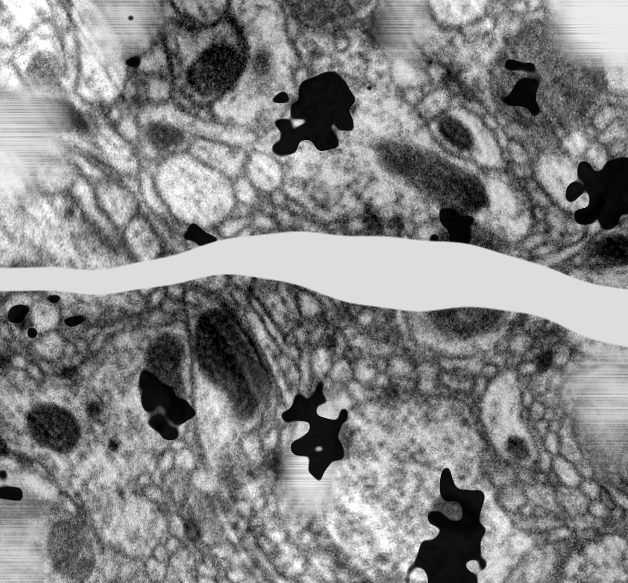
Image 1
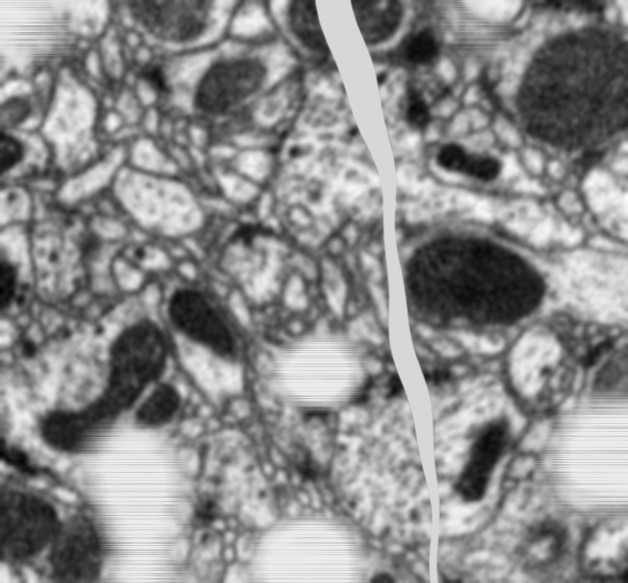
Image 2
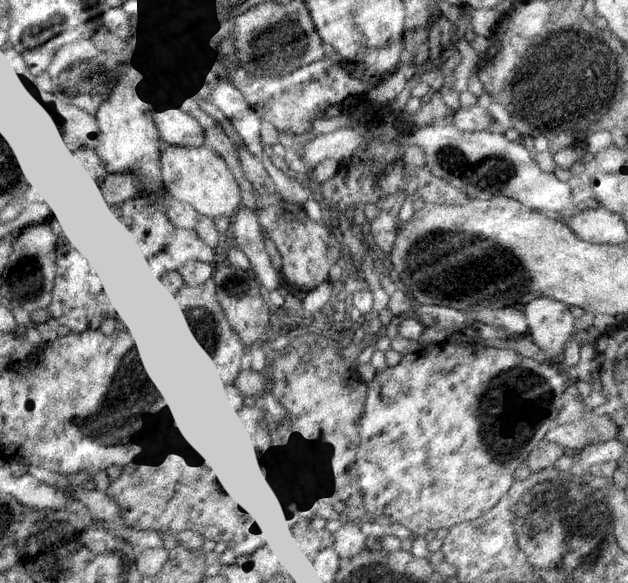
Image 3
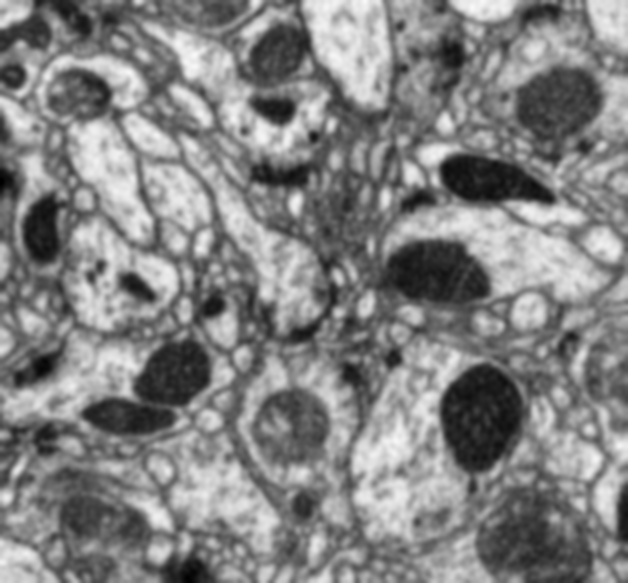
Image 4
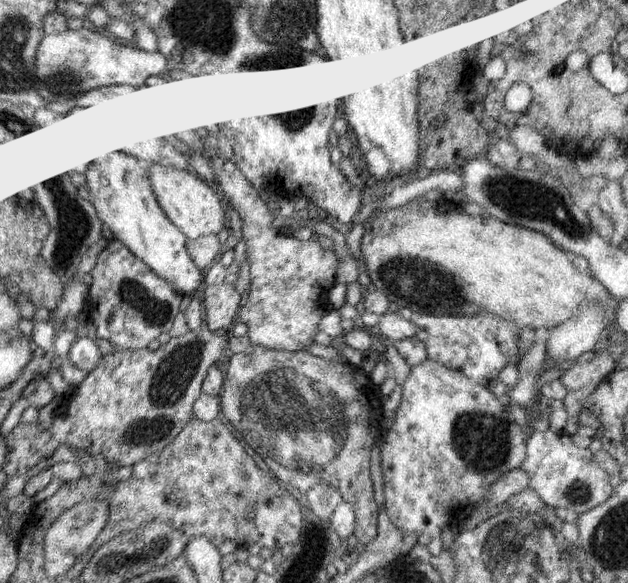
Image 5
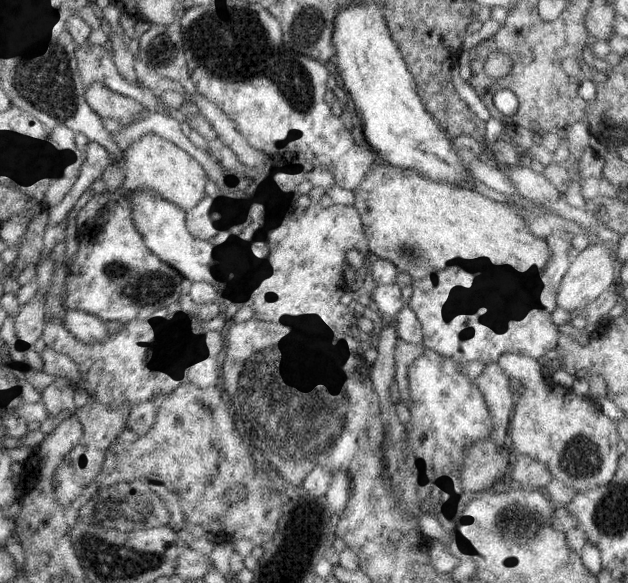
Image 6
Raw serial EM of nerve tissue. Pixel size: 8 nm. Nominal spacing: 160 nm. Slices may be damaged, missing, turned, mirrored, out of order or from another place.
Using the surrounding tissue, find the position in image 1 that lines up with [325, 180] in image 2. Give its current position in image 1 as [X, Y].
[342, 150]

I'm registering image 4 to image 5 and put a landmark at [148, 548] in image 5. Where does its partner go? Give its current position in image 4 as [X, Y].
[132, 512]

